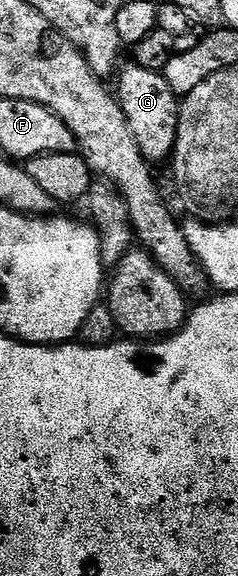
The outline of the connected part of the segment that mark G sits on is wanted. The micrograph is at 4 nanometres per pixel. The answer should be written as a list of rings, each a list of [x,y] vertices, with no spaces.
[[[128,63],[122,69],[123,66],[117,73],[117,78],[119,77],[117,96],[121,111],[125,111],[129,131],[133,131],[133,139],[137,143],[137,148],[141,150],[141,155],[148,163],[166,162],[175,152],[180,98],[173,91],[173,87],[169,87],[162,73],[154,73],[134,63]]]

